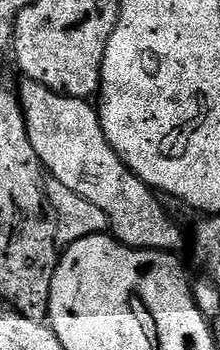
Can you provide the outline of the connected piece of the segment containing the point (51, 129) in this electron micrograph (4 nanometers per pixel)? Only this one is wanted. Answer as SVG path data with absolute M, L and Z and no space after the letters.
M28 79L22 82L19 96L25 112L27 135L31 135L31 147L35 147L35 155L39 155L48 176L54 181L63 183L67 191L75 191L75 195L95 203L95 207L103 211L112 236L123 244L130 245L132 249L180 250L182 226L176 225L161 210L160 196L150 189L147 183L143 183L143 179L135 176L127 167L127 163L123 163L123 159L119 159L117 152L107 143L107 135L101 126L100 112L94 106L92 109L89 106L92 104L86 98L68 97L43 87L43 83L35 83Z

